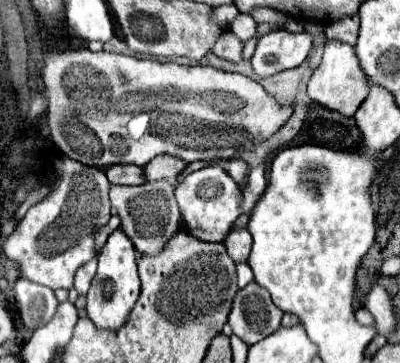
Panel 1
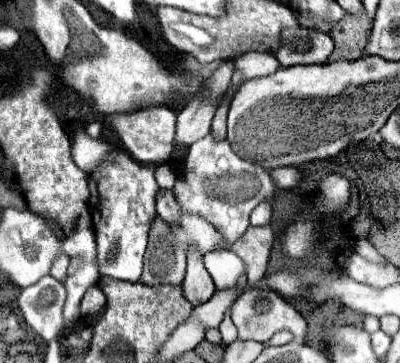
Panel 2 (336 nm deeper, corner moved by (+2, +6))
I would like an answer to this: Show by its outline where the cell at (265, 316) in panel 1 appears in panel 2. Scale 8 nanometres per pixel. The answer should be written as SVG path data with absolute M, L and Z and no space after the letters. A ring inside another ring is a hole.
M260 288L244 290L236 298L236 302L232 304L232 322L238 328L238 338L240 340L256 340L256 342L268 342L272 338L272 334L278 332L278 330L290 330L296 338L304 340L306 330L308 330L306 320L302 318L302 314L290 302L286 302L276 292L260 290Z

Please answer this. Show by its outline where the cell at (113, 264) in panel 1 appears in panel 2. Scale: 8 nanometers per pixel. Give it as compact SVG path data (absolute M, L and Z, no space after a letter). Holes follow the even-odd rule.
M114 150L106 168L98 168L98 172L90 174L90 212L96 230L96 258L102 276L126 282L140 280L146 238L150 222L156 216L156 194L158 184L154 178L154 166L138 164L120 150Z

